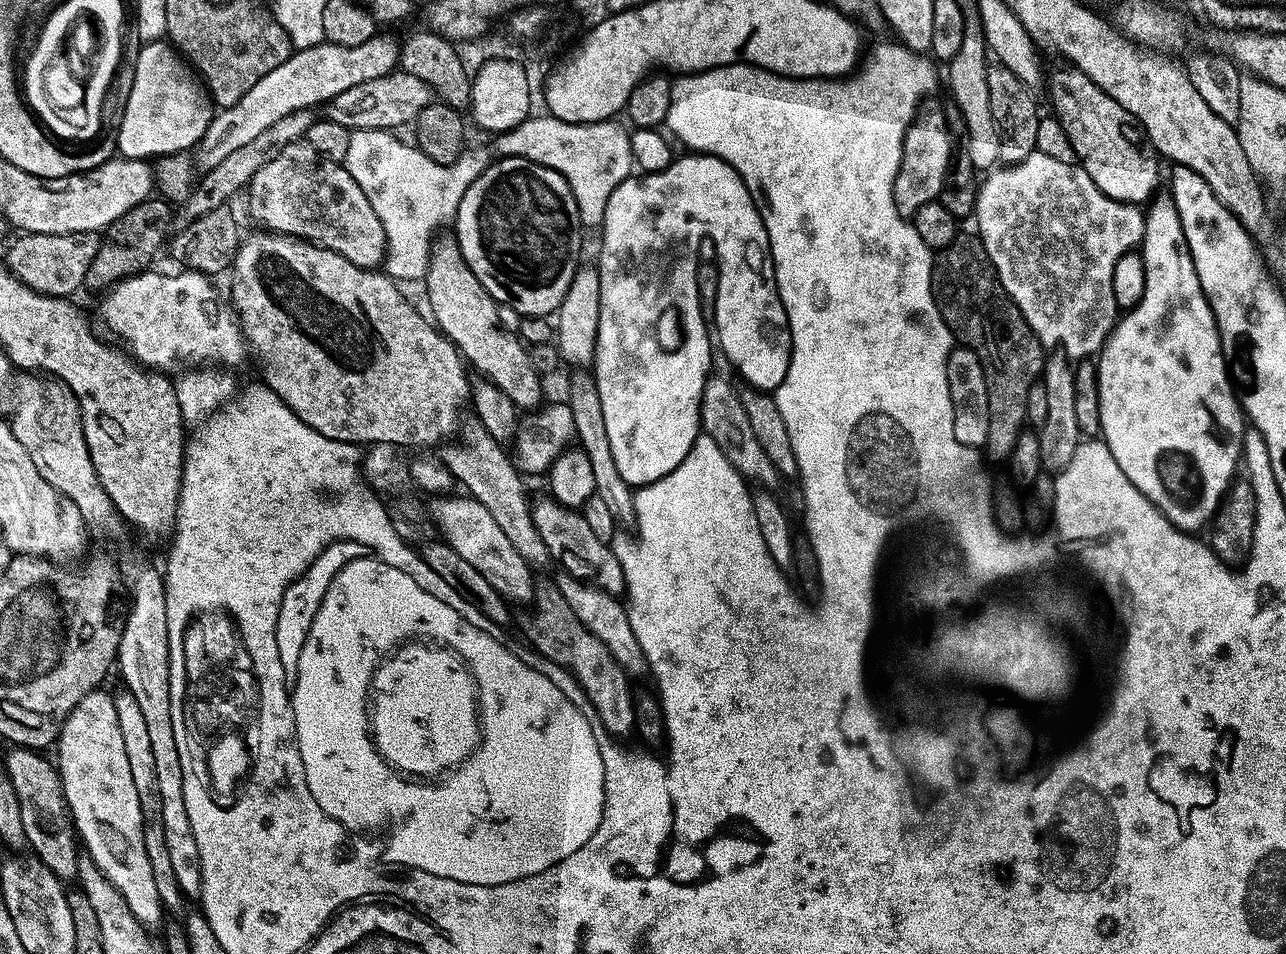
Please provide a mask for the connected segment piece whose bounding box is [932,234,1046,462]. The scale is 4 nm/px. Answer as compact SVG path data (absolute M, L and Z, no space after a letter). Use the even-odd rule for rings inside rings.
M960 234L952 245L948 245L935 257L932 265L932 291L936 293L936 304L940 308L942 318L957 341L971 348L979 360L984 363L986 374L986 390L990 402L990 428L986 456L992 460L1008 462L1015 444L1027 421L1027 398L1030 388L1044 374L1046 349L1042 341L1030 330L1026 318L1018 310L1018 306L1010 295L1009 289L1000 281L1001 269L986 250L984 241L979 235L965 236Z

